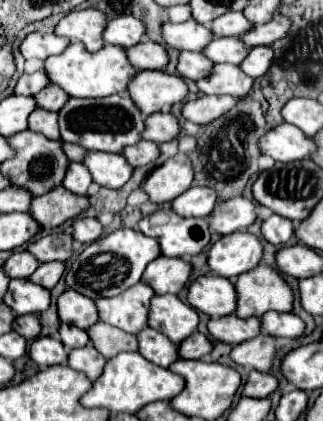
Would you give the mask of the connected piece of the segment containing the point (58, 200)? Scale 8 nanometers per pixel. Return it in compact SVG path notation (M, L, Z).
M54 187L42 197L34 197L30 203L30 215L40 223L40 227L52 229L62 225L66 219L78 217L88 207L88 199L66 191L64 187Z

